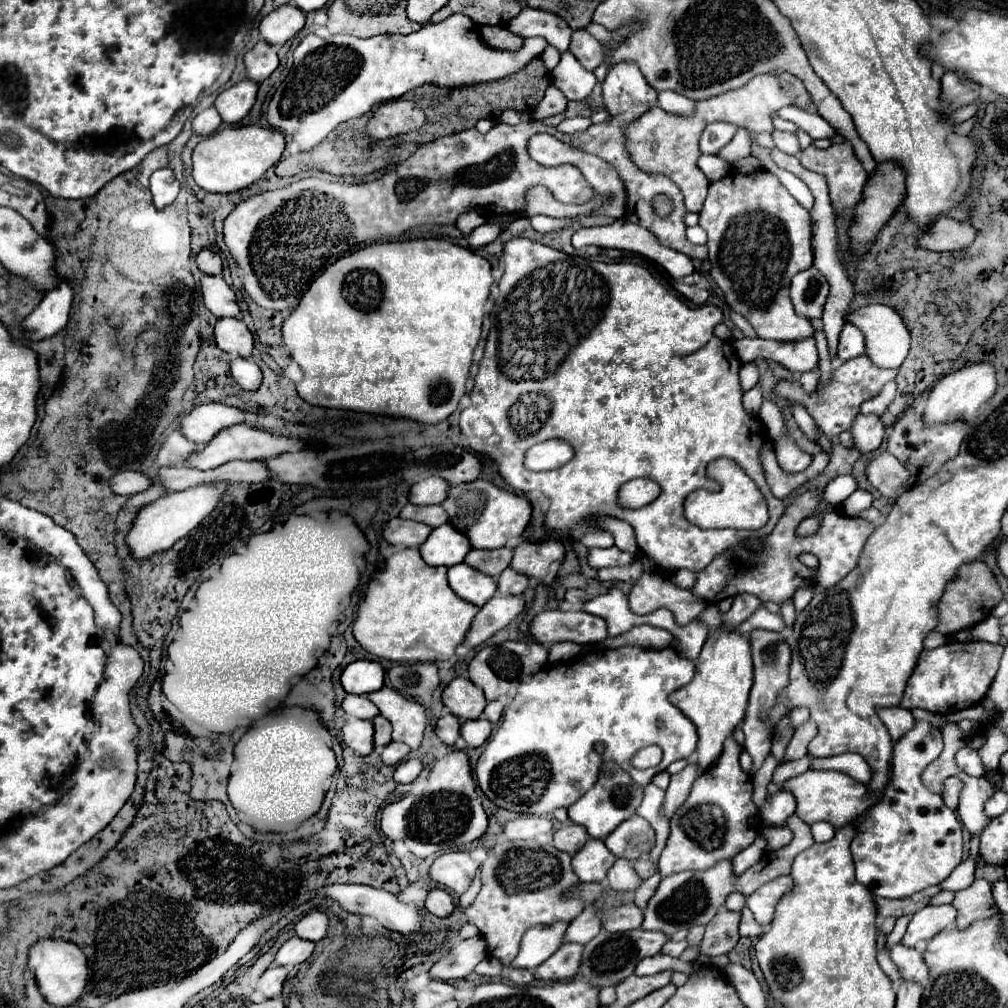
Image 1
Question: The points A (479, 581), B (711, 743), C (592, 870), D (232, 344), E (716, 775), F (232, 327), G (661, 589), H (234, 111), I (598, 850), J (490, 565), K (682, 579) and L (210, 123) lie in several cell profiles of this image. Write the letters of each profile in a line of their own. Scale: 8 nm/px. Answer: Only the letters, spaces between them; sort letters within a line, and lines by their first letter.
A
B
C I
D F
E
G
H
J
K
L

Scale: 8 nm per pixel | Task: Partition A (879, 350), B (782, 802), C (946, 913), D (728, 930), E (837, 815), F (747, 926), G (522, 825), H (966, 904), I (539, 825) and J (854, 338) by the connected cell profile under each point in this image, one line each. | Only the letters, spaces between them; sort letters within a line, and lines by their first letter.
A
B
C
D
E
F
G I
H
J

